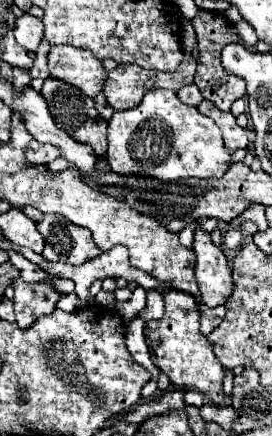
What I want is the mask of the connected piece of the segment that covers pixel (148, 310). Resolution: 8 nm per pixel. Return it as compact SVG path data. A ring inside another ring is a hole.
M147 291L147 305L139 313L139 317L143 321L153 321L153 319L163 317L163 293L159 293L159 291Z

